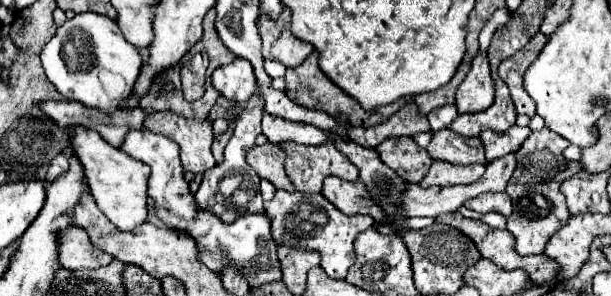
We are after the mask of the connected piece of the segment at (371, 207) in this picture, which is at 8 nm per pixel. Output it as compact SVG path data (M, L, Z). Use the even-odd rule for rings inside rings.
M327 176L321 192L343 214L369 214L375 222L389 220L379 206L369 198L363 182L343 182L337 176Z

